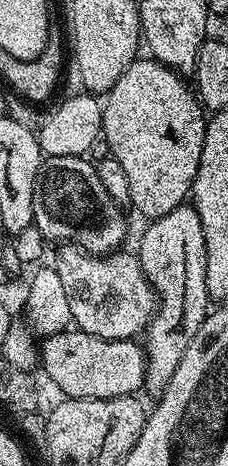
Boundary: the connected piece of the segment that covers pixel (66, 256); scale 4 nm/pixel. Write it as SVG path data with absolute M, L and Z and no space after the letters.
M61 246L56 250L55 267L67 294L67 303L71 305L72 323L80 331L108 340L132 340L144 333L157 307L157 297L132 251L93 256L76 246Z

